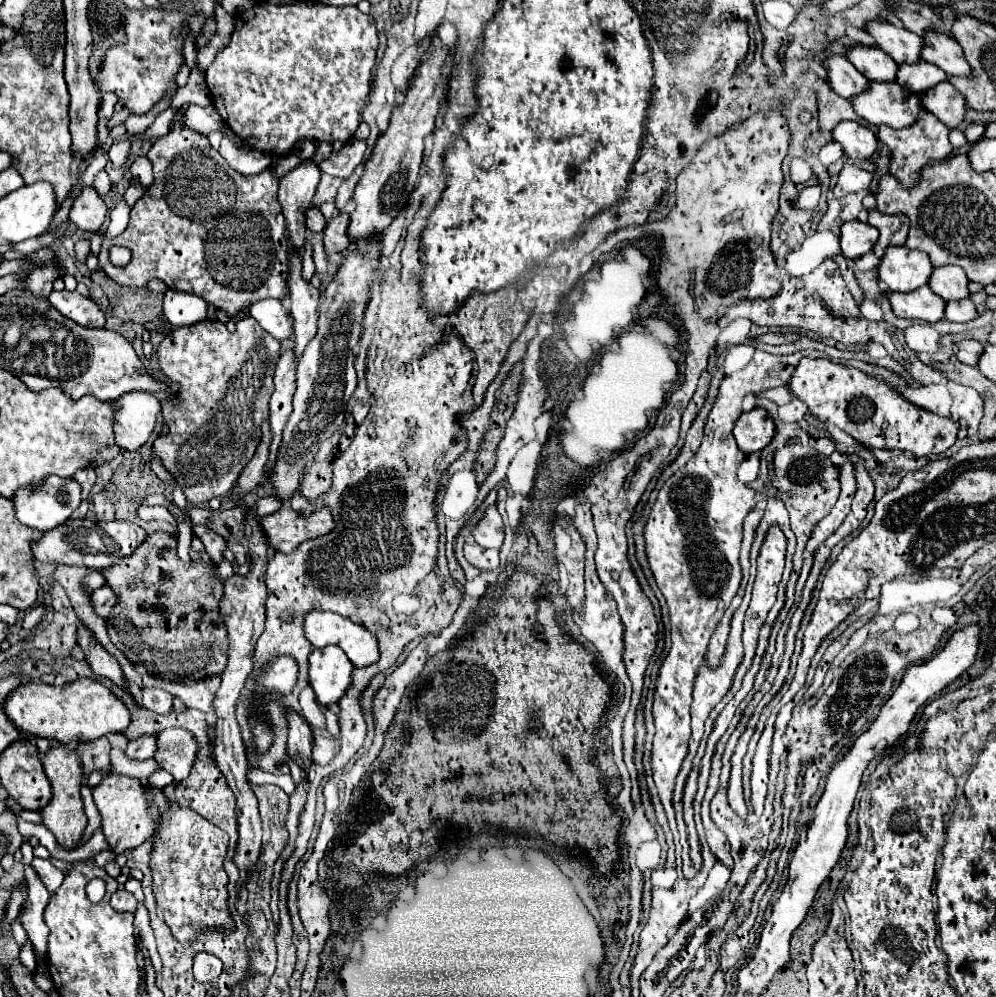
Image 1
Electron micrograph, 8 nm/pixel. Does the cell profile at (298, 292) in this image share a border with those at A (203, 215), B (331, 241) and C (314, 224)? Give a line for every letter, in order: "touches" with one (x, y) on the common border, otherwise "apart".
A: touches (288, 274)
B: apart
C: apart

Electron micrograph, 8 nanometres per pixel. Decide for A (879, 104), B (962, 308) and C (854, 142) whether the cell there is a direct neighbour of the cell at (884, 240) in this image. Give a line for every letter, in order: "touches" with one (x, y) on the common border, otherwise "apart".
A: apart
B: apart
C: apart

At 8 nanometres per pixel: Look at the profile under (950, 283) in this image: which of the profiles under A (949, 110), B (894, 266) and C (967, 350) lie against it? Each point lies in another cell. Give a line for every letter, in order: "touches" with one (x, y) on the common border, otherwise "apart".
A: apart
B: touches (929, 276)
C: apart

